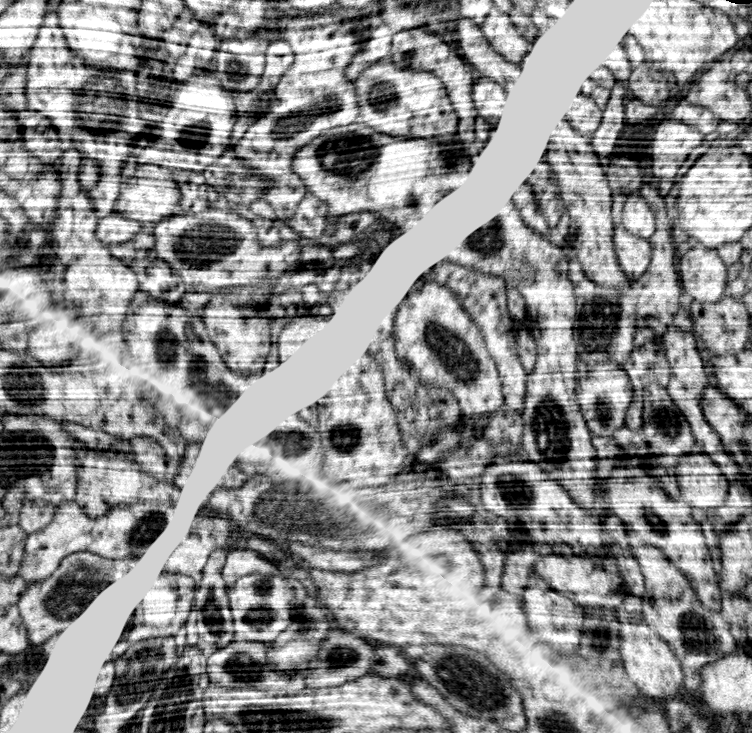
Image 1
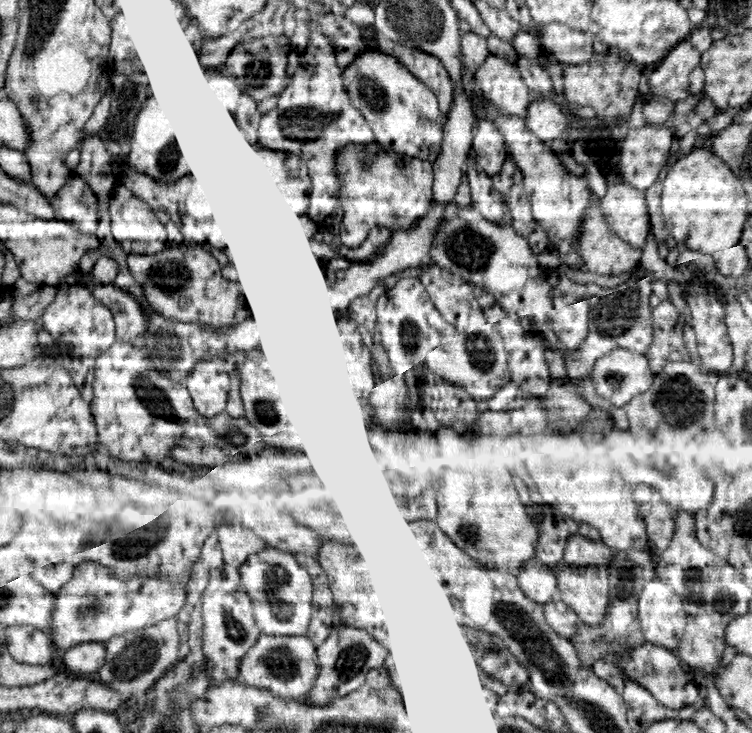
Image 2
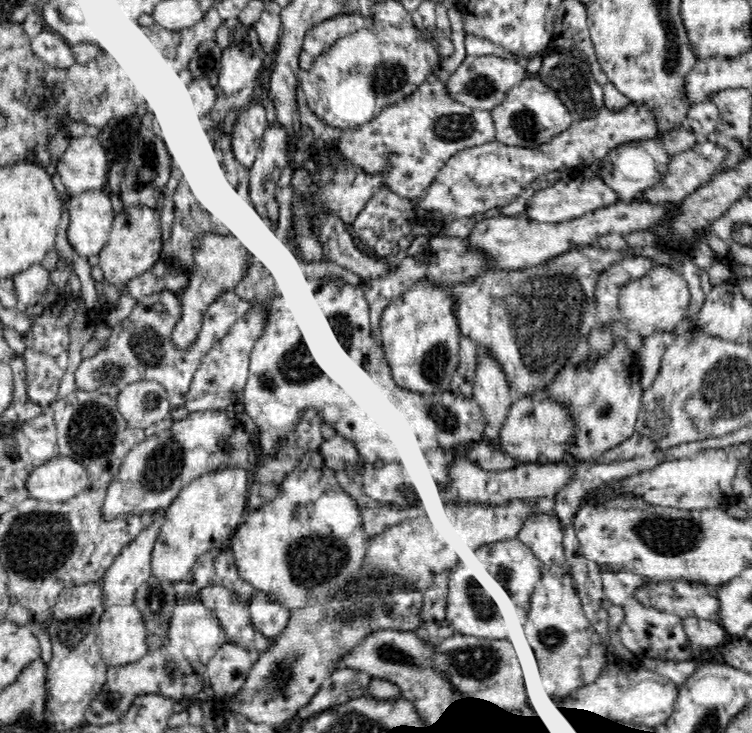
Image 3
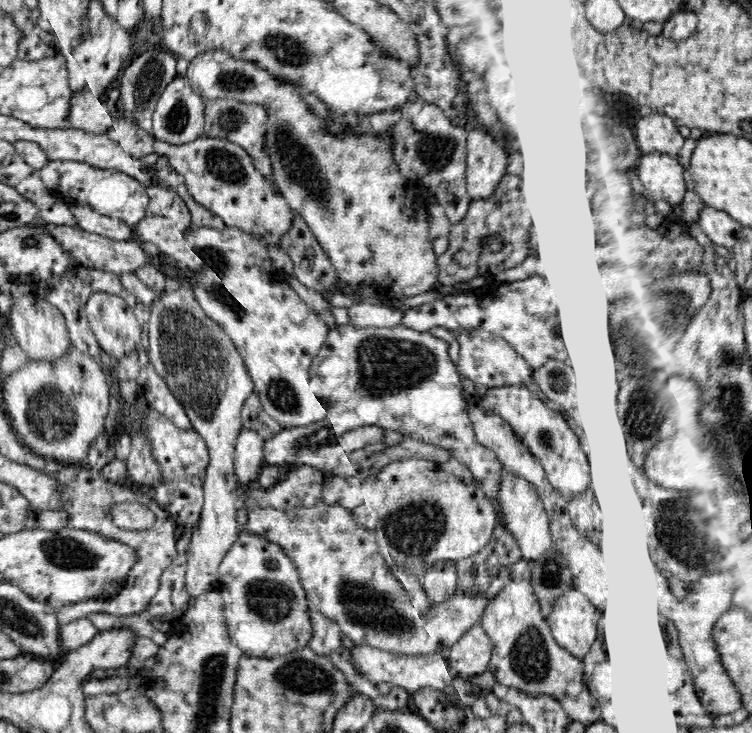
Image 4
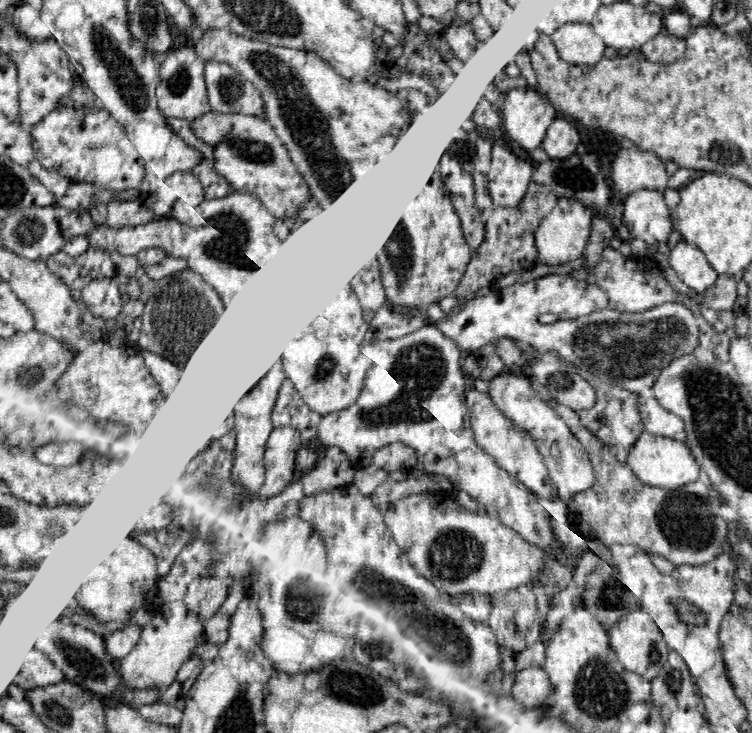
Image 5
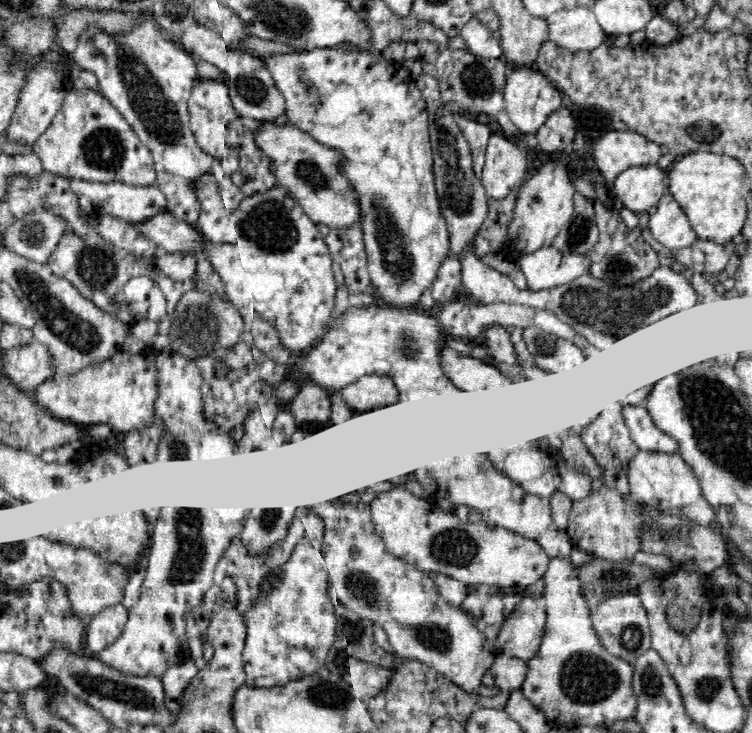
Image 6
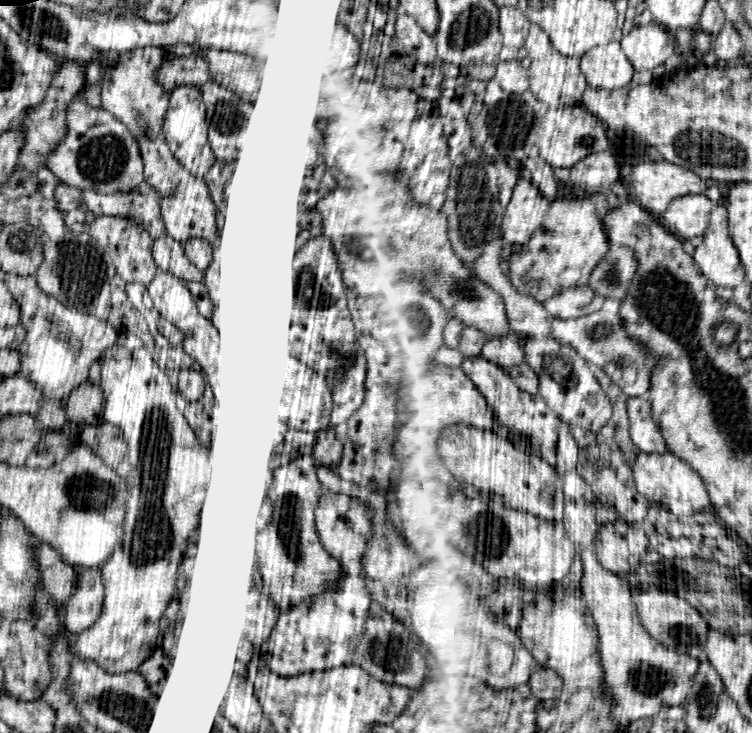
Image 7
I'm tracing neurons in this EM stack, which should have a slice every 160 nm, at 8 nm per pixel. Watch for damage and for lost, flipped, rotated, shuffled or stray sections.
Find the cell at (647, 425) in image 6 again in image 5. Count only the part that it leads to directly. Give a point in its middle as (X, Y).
(659, 422)

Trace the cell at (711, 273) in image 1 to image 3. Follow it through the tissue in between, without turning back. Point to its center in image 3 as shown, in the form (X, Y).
(29, 286)

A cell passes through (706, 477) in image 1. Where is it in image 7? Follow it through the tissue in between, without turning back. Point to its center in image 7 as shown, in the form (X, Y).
(671, 482)

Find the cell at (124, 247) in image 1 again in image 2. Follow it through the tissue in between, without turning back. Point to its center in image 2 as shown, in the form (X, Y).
(130, 323)

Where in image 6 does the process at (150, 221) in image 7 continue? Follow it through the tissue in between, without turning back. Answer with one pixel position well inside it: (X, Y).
(135, 205)

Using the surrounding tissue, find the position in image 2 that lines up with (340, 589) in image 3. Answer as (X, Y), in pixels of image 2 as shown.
(459, 558)

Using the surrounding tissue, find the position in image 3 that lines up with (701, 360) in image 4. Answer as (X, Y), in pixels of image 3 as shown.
(46, 407)

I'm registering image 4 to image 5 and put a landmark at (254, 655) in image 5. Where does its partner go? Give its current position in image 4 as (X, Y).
(220, 642)

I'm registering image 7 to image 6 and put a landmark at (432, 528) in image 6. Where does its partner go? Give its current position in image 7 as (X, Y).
(457, 513)

